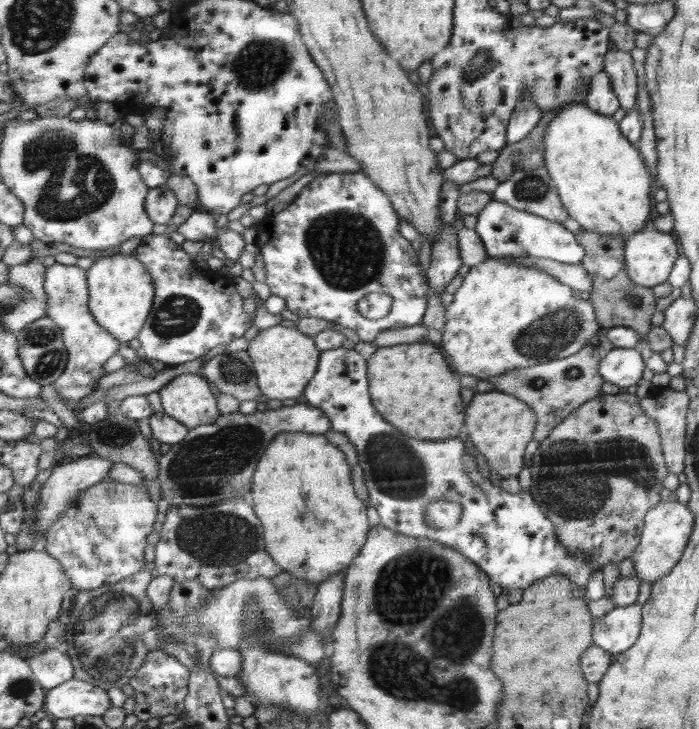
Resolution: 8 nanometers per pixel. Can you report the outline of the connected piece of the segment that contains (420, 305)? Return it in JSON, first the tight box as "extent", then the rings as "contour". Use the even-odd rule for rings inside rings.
{"extent":[257,171,428,342],"contour":[[[362,171],[350,172],[350,173],[328,173],[320,174],[312,179],[296,196],[291,204],[288,204],[284,210],[274,214],[268,214],[264,219],[257,222],[258,229],[258,241],[259,253],[264,258],[264,268],[266,269],[266,284],[270,287],[271,293],[280,296],[286,301],[286,310],[295,313],[299,317],[318,318],[328,320],[330,322],[336,322],[337,326],[351,328],[358,334],[359,340],[364,342],[374,342],[374,337],[379,336],[380,333],[386,329],[395,329],[398,327],[414,326],[414,324],[422,324],[422,316],[426,311],[426,294],[428,294],[428,282],[426,276],[424,276],[424,270],[420,266],[420,260],[418,260],[418,254],[412,250],[410,242],[405,240],[400,235],[399,228],[399,215],[396,214],[396,210],[392,207],[392,201],[390,197],[382,191],[382,189],[376,187],[374,182],[368,178]],[[371,292],[377,292],[382,294],[388,294],[392,297],[391,312],[384,316],[384,318],[378,318],[378,321],[370,321],[364,318],[358,313],[357,305],[361,298],[364,298],[366,294]]]}

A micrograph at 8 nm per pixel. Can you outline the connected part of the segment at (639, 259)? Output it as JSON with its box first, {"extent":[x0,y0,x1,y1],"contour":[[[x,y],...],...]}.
{"extent":[625,228,678,288],"contour":[[[648,228],[627,240],[625,258],[633,282],[653,288],[669,278],[678,259],[678,246],[670,232]]]}

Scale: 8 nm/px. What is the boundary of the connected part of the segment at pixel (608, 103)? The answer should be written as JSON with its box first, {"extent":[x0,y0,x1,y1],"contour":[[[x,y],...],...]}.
{"extent":[585,72,620,116],"contour":[[[600,72],[591,78],[585,104],[593,111],[612,116],[620,108],[618,97],[612,90],[607,72]]]}

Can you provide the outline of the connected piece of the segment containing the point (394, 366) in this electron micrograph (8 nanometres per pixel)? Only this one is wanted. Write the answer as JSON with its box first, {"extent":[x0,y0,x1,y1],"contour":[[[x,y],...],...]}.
{"extent":[367,343,464,441],"contour":[[[402,343],[378,347],[367,360],[367,378],[372,378],[371,398],[376,398],[375,409],[380,410],[388,422],[396,422],[408,436],[440,441],[460,432],[464,422],[460,378],[450,372],[436,346]]]}

